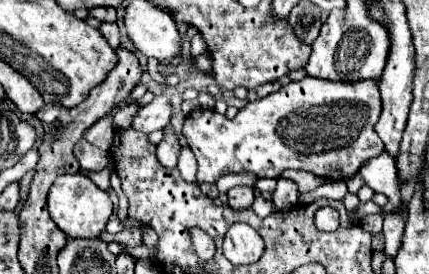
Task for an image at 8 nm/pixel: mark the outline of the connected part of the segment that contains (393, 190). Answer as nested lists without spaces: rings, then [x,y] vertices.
[[[382,153],[382,155],[370,159],[359,171],[368,187],[372,187],[376,193],[388,195],[390,201],[382,207],[384,213],[390,213],[398,207],[404,207],[396,173],[398,173],[398,169],[394,169],[394,157],[390,157],[388,153]]]

